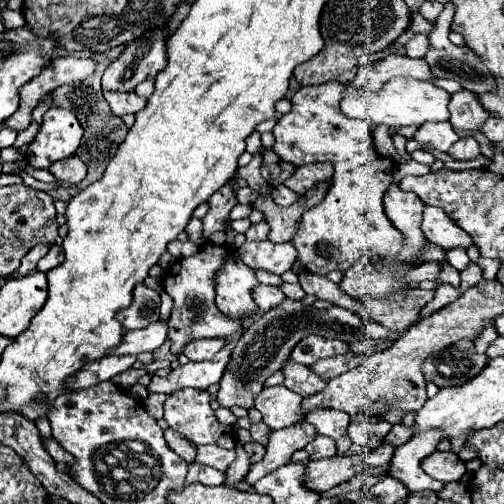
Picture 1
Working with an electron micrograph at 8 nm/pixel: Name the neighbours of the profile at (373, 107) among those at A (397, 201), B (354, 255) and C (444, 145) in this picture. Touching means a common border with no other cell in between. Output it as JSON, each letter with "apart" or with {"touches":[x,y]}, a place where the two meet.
{"A":"apart","B":{"touches":[349,116]},"C":{"touches":[433,121]}}

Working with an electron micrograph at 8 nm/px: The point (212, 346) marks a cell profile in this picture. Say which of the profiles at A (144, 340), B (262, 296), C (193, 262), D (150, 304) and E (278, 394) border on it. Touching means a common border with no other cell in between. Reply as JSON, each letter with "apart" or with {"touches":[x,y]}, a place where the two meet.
{"A":"apart","B":"apart","C":{"touches":[202,338]},"D":"apart","E":"apart"}

